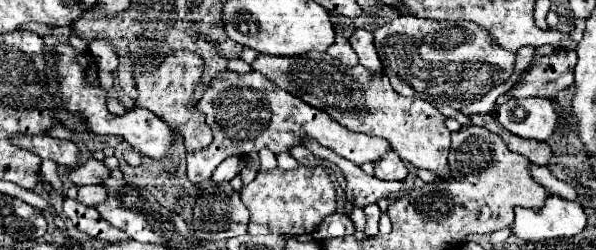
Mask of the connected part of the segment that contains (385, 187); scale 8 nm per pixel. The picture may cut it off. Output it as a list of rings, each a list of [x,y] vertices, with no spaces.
[[[305,142],[305,148],[311,150],[315,156],[329,160],[341,168],[343,176],[347,178],[347,200],[357,208],[375,204],[381,198],[389,198],[389,196],[397,198],[405,192],[403,182],[387,182],[387,180],[369,176],[357,164],[353,164],[345,158],[337,158],[337,154],[333,154],[331,150],[321,150],[321,146],[317,146],[317,142]]]

